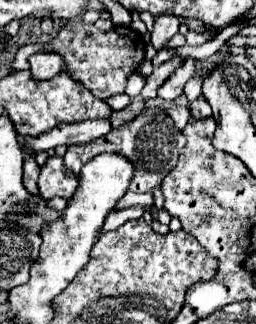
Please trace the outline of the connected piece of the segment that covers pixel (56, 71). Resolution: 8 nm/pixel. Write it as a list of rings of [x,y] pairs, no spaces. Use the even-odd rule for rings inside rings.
[[[41,52],[29,58],[35,80],[49,80],[65,72],[65,60],[57,52]]]

